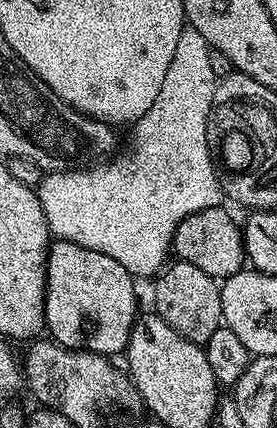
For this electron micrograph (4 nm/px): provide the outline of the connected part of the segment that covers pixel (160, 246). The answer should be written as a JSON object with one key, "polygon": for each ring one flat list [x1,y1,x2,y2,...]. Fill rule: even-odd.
{"polygon":[[184,25,181,36,177,39,177,49,173,52,173,60,169,63,169,72,165,72,165,81,161,84,161,92,157,92,157,100,153,100,153,108,149,108,149,112,145,112,145,116,141,116,133,124,132,130,135,131,131,134,131,150,125,151,124,154,122,152,116,153,110,160,103,160,98,164,88,165,86,168,52,170,44,173,43,178,39,181,37,193,41,200,41,208,45,212,47,226,56,239,81,244,81,248,93,248,93,252,105,252,105,256,113,256,113,260,117,260,117,264,121,264,121,268,125,268,136,279,142,280,147,277,150,279,164,269,165,263,172,253,177,224,181,224,181,220,185,220,185,216,193,216,193,212,213,208,224,201,221,175,217,169,217,162,213,157,211,146,207,142,207,117,211,114,211,105,217,85,213,63,209,60,211,51,211,46,205,40,205,36,201,36,201,32,197,32,197,28]]}

